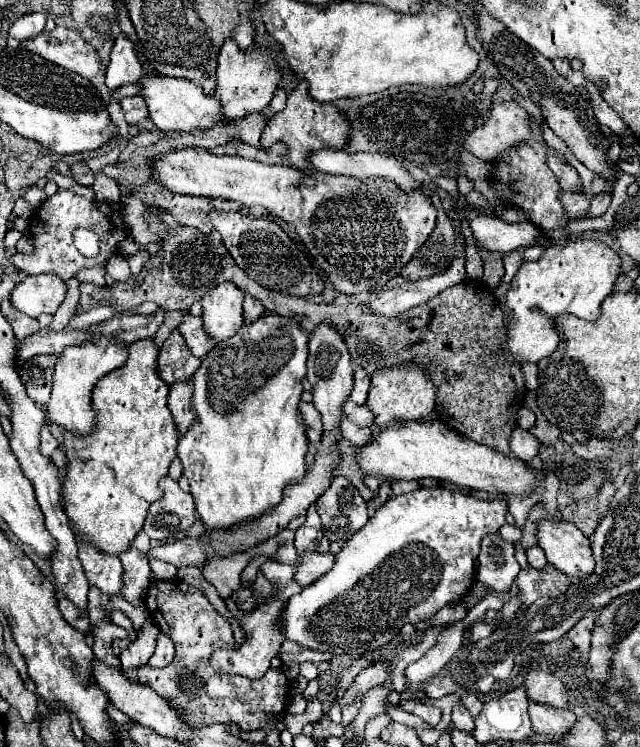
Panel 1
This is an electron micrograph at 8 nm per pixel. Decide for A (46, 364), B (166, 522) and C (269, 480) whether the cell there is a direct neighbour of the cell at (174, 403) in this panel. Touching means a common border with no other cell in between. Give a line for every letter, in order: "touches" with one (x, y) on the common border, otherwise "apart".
A: apart
B: apart
C: touches (191, 408)

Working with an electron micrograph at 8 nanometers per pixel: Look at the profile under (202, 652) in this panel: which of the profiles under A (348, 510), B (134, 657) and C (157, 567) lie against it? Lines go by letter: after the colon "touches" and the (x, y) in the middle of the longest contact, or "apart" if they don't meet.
A: apart
B: touches (156, 623)
C: touches (167, 580)

